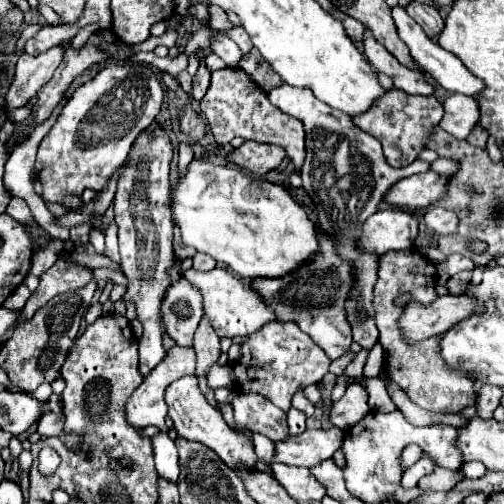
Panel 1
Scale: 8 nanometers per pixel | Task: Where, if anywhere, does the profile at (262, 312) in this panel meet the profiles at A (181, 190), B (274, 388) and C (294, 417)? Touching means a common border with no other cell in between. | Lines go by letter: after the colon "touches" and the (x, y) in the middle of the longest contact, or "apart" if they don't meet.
A: touches (234, 273)
B: touches (261, 327)
C: apart

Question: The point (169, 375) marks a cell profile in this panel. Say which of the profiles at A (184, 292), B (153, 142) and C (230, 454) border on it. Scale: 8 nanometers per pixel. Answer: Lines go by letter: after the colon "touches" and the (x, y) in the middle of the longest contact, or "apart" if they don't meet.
A: touches (184, 346)
B: touches (156, 364)
C: touches (167, 387)

